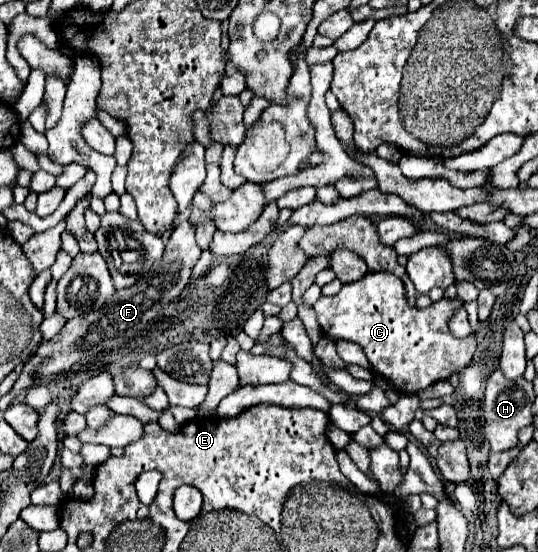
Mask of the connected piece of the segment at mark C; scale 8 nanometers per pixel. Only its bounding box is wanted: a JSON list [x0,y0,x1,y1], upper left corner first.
[313,272,477,394]

